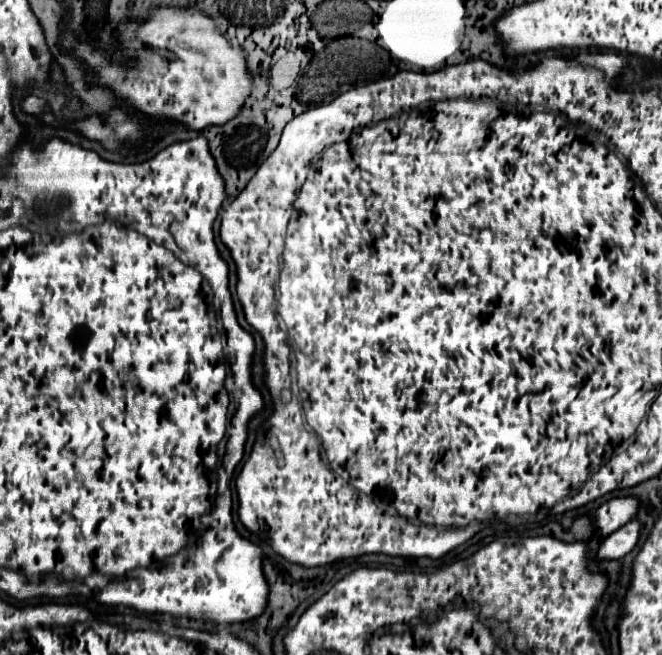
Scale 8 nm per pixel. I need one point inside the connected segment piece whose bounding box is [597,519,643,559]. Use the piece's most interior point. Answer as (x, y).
(618, 544)

